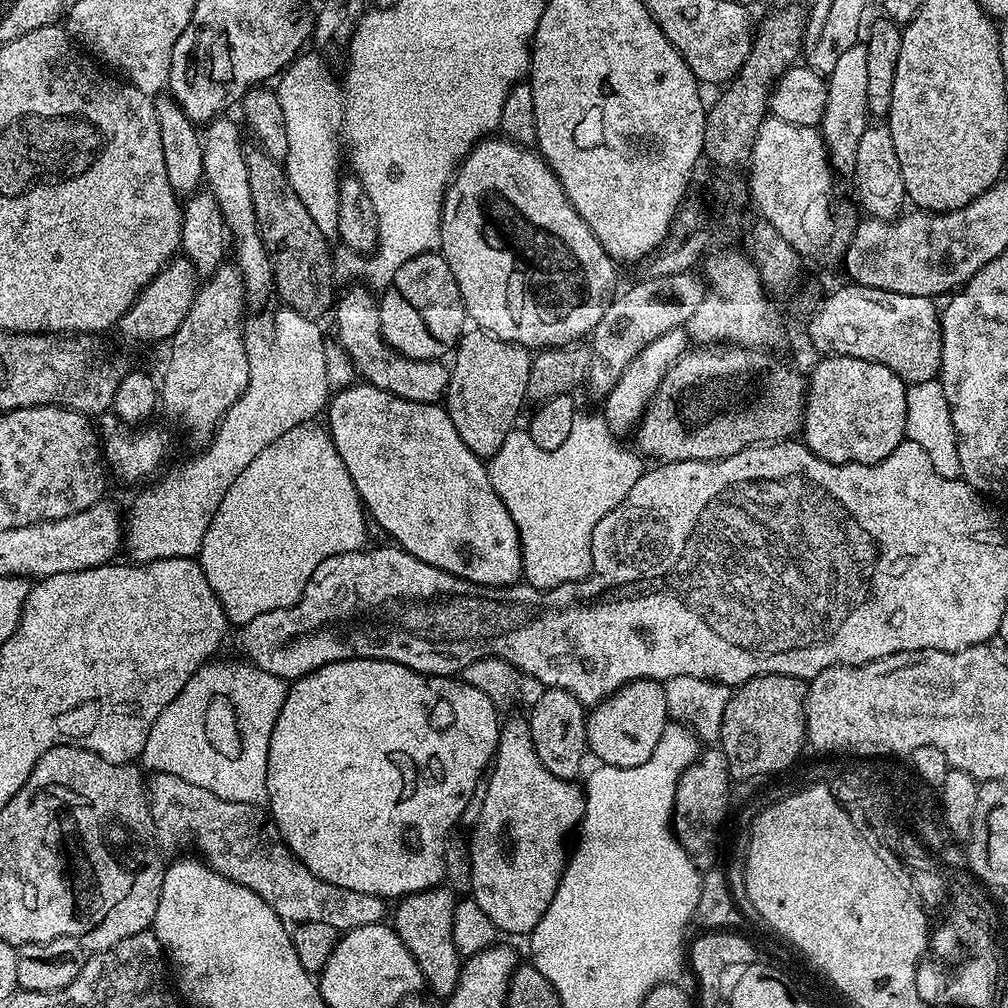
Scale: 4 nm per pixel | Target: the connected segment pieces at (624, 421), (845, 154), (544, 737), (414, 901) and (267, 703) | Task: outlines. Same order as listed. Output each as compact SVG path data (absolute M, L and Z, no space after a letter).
M683 327L672 328L668 333L662 334L660 338L646 346L644 350L632 362L626 366L625 373L618 380L608 396L603 397L602 415L604 421L610 426L612 433L618 438L631 433L639 425L649 402L660 386L662 380L671 368L680 361L680 357L689 351L690 337Z
M857 46L846 50L846 54L834 62L834 70L826 77L826 110L818 125L820 137L828 147L828 161L841 177L851 177L854 170L854 157L858 155L858 142L870 123L866 89L868 87L866 50Z
M545 688L538 702L531 705L529 712L532 713L527 713L526 719L530 726L534 750L542 766L546 766L546 770L550 770L550 774L554 774L559 780L575 781L588 752L586 705L578 702L578 698L574 698L574 694L566 690Z
M447 886L427 888L409 896L399 897L394 927L398 938L410 950L414 962L424 975L427 991L439 998L447 998L458 986L462 957L458 946L454 946L454 910L457 893Z
M220 659L202 665L190 682L182 686L178 698L158 714L158 722L154 722L150 738L146 738L142 764L152 772L169 772L194 786L202 786L202 790L210 790L218 798L263 805L268 798L270 734L274 734L274 722L278 722L289 685L251 662L235 664L232 660Z

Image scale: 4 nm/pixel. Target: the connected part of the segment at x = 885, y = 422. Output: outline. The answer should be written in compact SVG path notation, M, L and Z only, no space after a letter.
M825 355L806 380L806 419L802 424L802 440L818 458L831 464L877 464L906 438L906 394L904 381L886 366L873 360L849 356Z

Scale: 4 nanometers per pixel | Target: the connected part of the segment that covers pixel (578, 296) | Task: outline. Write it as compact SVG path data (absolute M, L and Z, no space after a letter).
M485 138L472 147L472 151L465 156L460 167L456 169L452 183L448 185L448 190L444 193L444 205L440 211L440 242L438 248L446 258L450 270L454 273L454 282L458 282L458 290L462 294L467 319L475 327L482 329L483 332L494 334L511 344L521 344L529 350L561 348L564 344L583 341L598 326L599 319L606 313L608 305L617 291L617 265L612 257L606 254L606 250L600 245L598 238L594 238L590 226L586 226L586 222L582 222L578 210L574 210L570 198L566 198L560 180L553 174L552 167L544 161L539 151L533 150L523 143L513 142L508 138L496 139Z

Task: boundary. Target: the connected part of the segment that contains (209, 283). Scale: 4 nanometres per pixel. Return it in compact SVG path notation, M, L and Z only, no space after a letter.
M225 262L199 287L194 302L172 336L172 357L158 384L158 404L199 446L207 445L216 425L238 402L250 379L250 362L244 345L246 331L244 279L235 263Z

